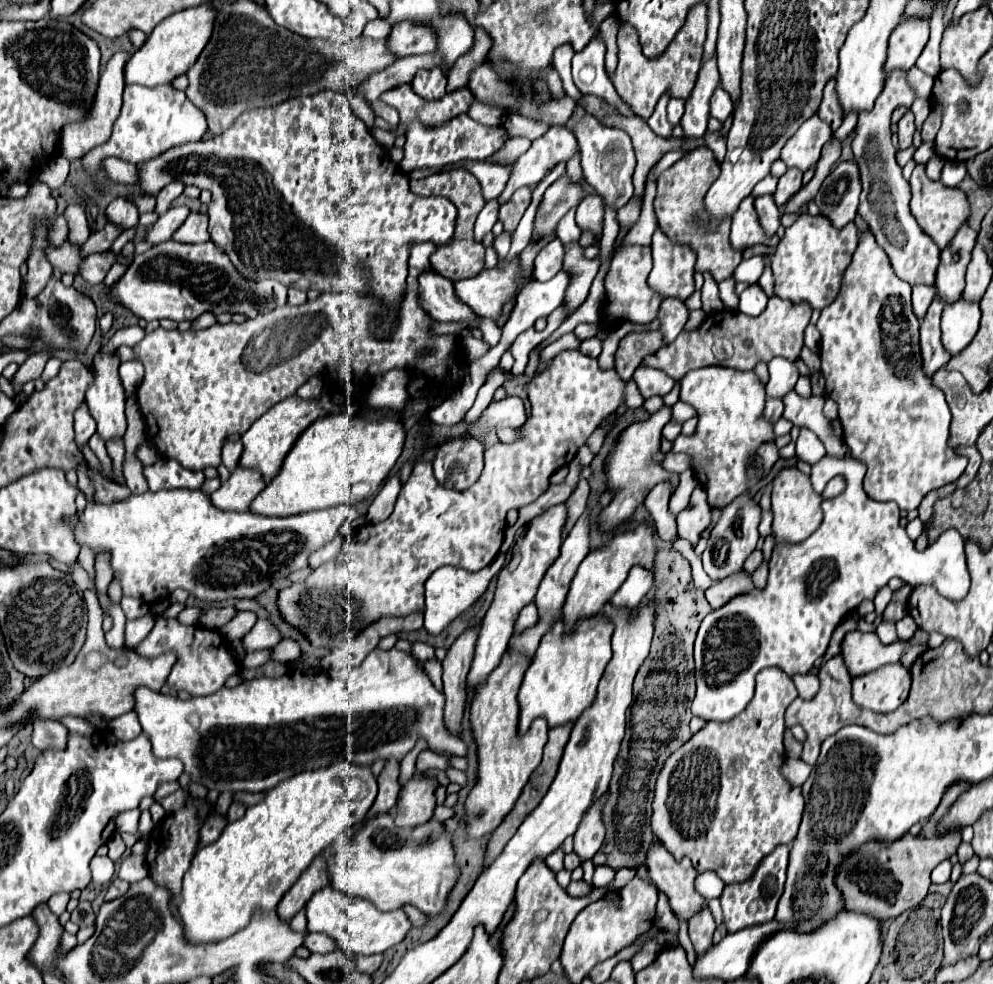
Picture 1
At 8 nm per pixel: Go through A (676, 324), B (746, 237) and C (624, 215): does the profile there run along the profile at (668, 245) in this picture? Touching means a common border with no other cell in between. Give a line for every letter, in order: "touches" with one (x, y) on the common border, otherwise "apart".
A: touches (675, 297)
B: apart
C: apart

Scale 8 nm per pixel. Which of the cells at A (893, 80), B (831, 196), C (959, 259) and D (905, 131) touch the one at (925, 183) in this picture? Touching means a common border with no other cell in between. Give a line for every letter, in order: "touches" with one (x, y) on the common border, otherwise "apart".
A: touches (915, 218)
B: apart
C: touches (953, 236)
D: apart

